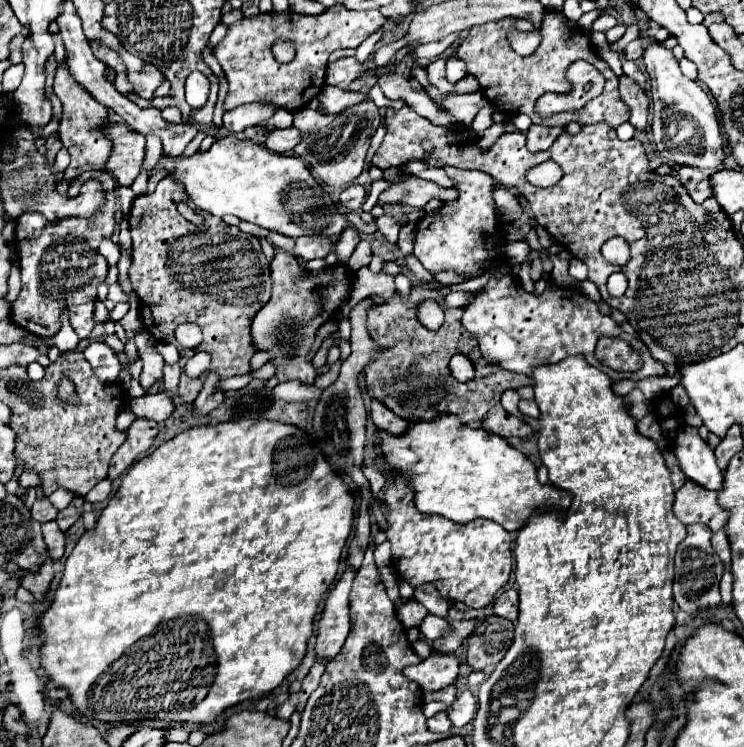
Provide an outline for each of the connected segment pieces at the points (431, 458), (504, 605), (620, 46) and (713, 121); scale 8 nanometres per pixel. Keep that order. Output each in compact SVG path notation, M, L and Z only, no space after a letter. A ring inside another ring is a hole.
M440 415L432 423L420 421L412 423L406 435L392 437L384 431L378 431L380 445L386 465L396 467L402 477L408 479L412 489L416 491L416 507L420 513L426 515L442 515L446 519L452 519L454 523L470 523L474 519L490 519L500 523L506 531L518 531L524 527L524 523L532 517L534 511L550 511L552 507L556 511L566 511L572 503L572 495L554 487L554 485L542 485L536 477L536 465L518 449L510 447L506 439L492 435L484 429L472 429L456 415Z
M512 587L512 589L506 589L494 603L494 613L498 617L506 617L510 621L516 621L518 617L518 591Z
M638 25L628 26L624 35L617 42L610 44L610 48L616 52L624 50L631 41L639 37L639 32Z
M648 39L644 45L644 65L646 71L652 71L652 103L654 103L654 121L652 135L656 149L662 157L670 159L664 163L672 165L688 165L700 169L718 169L724 165L724 147L726 141L720 131L720 121L712 99L702 91L696 81L690 81L682 75L679 62L674 53L662 47L656 39Z

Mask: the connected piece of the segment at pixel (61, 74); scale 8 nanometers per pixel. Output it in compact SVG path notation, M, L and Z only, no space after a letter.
M58 67L56 71L56 79L54 79L54 93L60 97L64 113L60 119L60 139L64 143L64 147L70 149L70 165L64 173L64 179L80 175L82 171L104 171L104 161L108 161L108 155L112 151L112 143L108 143L108 135L104 135L104 123L108 123L108 109L104 105L100 105L96 99L92 99L92 95L88 95L88 91L84 91L82 87L78 87L72 79L72 75L68 73L68 67Z

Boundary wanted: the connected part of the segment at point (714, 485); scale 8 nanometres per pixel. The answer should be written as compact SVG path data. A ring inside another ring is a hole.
M682 427L672 451L676 453L680 469L690 481L704 489L720 491L724 473L718 469L714 451L702 441L698 429Z

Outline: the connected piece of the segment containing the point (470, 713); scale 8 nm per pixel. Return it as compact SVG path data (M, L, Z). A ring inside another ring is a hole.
M462 691L458 699L450 705L448 717L456 727L464 727L476 715L476 697L470 691Z

